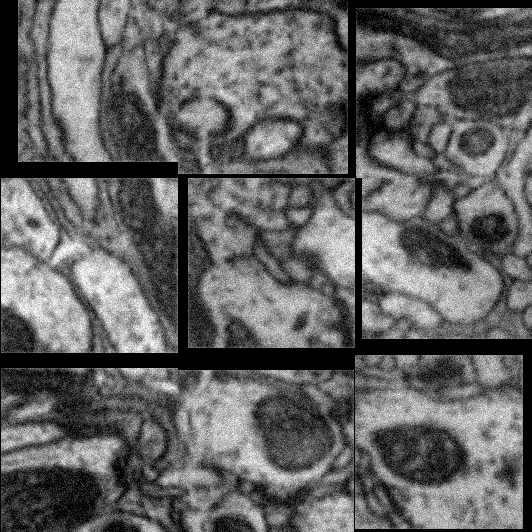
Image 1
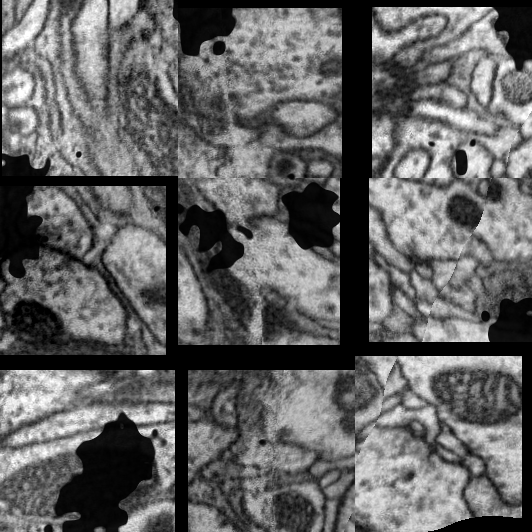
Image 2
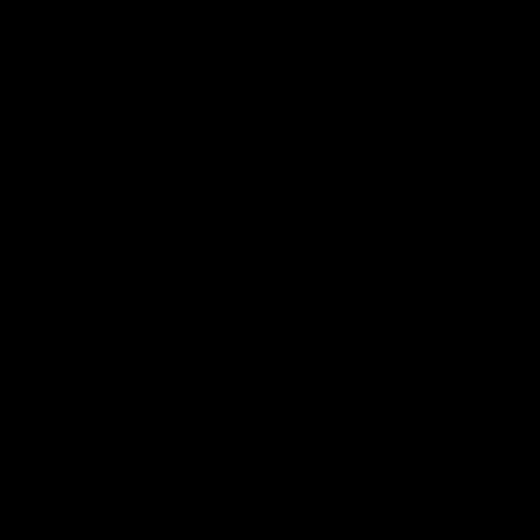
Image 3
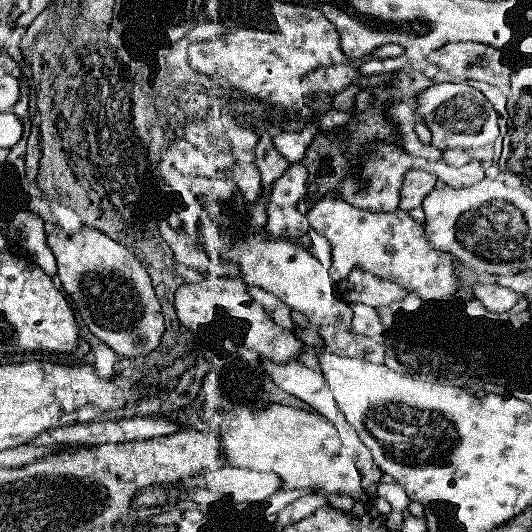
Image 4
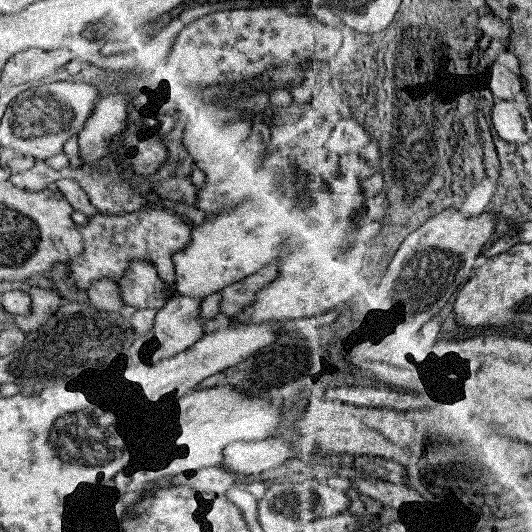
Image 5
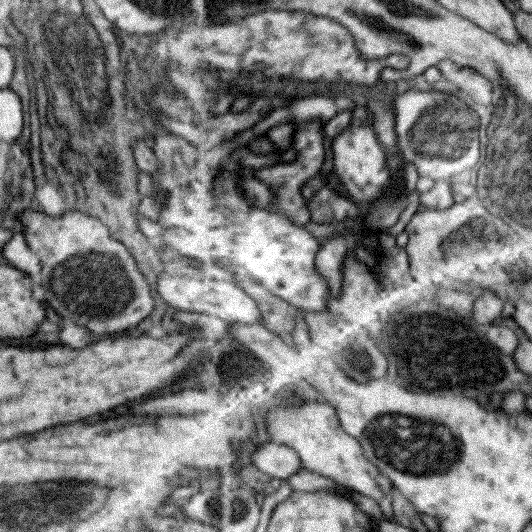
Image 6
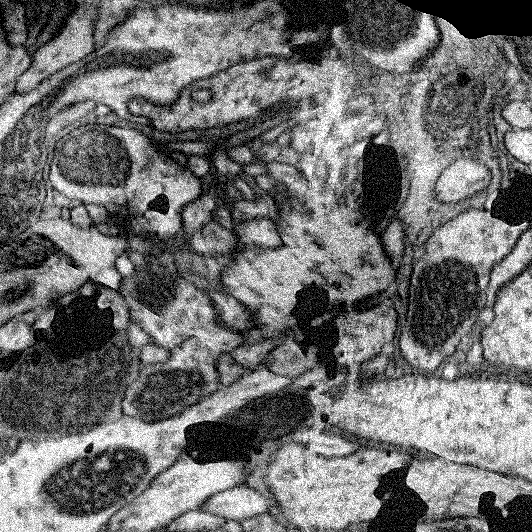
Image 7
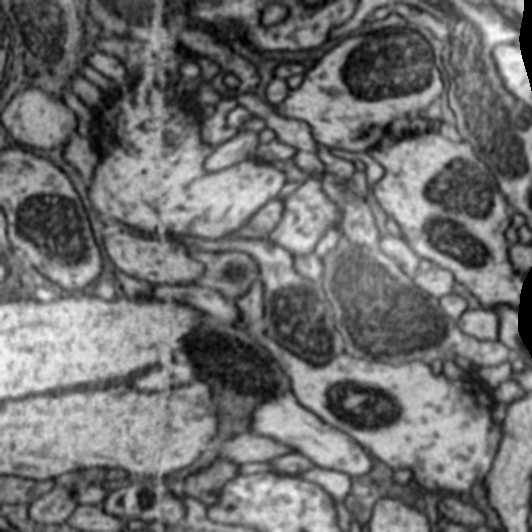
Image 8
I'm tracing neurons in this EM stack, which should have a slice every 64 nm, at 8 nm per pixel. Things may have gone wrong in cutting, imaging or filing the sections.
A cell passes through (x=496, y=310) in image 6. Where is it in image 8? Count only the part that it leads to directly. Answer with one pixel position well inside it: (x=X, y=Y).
(x=438, y=282)

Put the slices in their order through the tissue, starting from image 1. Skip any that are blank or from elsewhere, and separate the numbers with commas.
1, 2, 4, 5, 6, 7, 8

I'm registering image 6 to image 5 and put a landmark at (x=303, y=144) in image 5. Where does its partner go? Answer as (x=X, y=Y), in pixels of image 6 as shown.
(x=217, y=159)

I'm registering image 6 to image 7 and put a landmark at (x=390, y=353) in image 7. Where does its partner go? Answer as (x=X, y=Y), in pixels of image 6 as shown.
(x=160, y=308)

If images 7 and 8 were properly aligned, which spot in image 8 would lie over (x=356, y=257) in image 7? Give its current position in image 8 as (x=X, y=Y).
(x=135, y=184)

